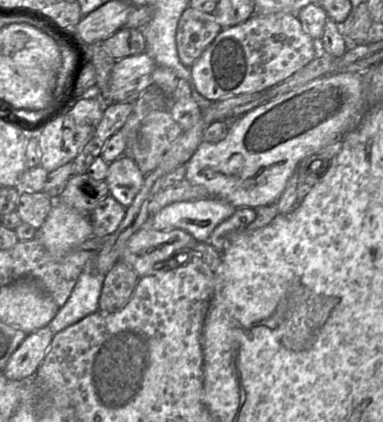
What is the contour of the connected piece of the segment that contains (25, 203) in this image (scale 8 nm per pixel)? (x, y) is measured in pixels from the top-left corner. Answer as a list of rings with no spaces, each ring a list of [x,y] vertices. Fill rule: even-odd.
[[[20,190],[16,211],[21,222],[38,229],[52,208],[52,198],[43,191]]]

